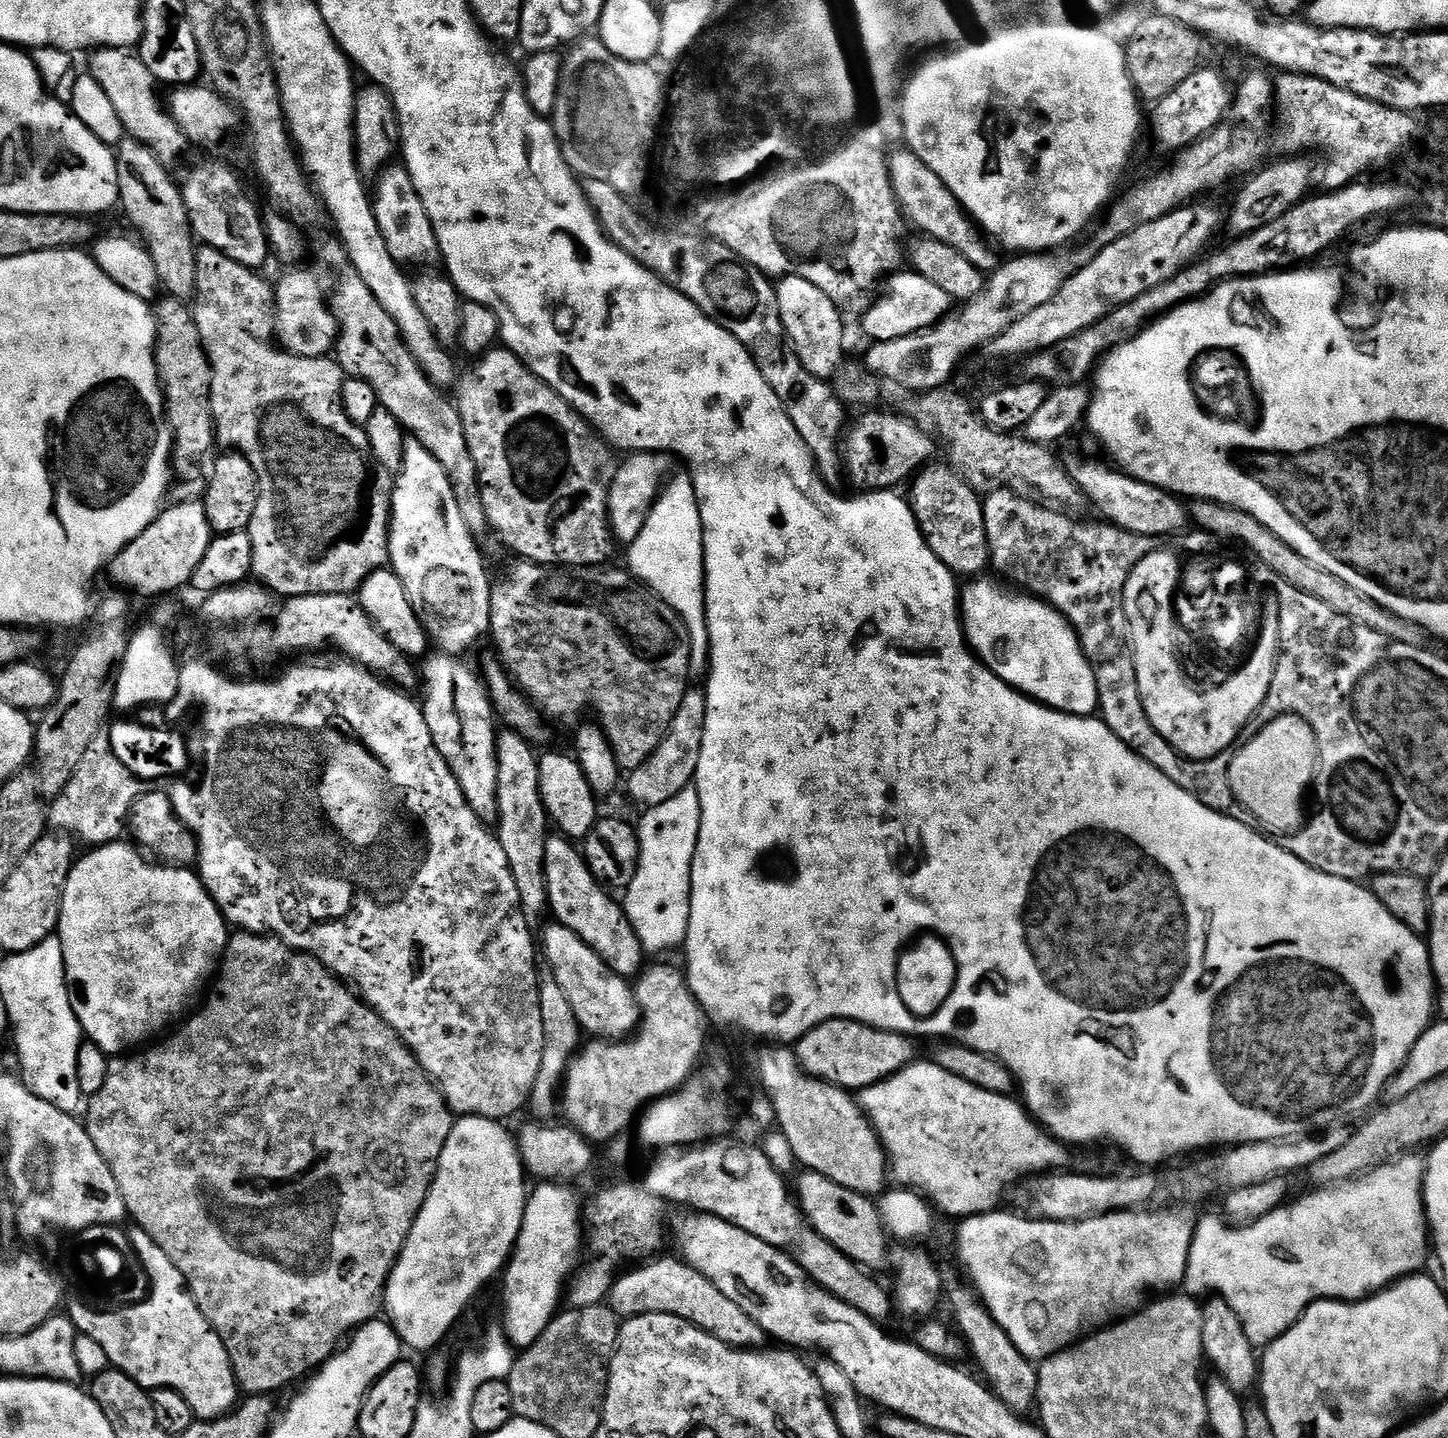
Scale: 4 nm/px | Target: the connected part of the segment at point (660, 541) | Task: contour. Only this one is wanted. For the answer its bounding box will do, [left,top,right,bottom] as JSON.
[627,475,710,680]

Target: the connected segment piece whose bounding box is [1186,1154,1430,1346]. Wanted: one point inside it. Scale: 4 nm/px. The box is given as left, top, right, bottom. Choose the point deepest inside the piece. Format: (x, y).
(1346, 1241)

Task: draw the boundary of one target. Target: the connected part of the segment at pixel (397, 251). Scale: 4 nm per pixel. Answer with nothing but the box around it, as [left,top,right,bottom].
[372,162,442,270]

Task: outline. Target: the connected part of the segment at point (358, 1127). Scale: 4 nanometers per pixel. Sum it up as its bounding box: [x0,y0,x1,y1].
[86,930,454,1396]

